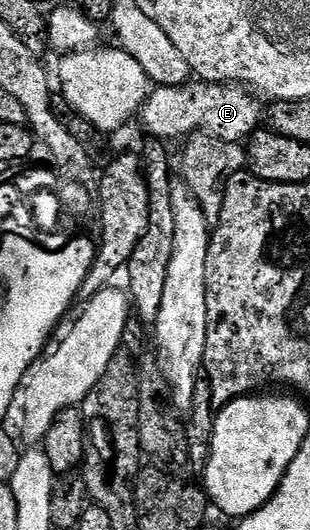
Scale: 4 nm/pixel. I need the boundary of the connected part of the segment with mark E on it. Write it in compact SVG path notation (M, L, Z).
M193 80L188 84L183 86L157 86L156 89L152 91L149 95L149 99L145 102L145 105L141 107L139 111L139 122L145 125L145 130L149 133L148 137L153 140L170 140L169 138L177 138L182 134L182 136L188 136L190 134L196 134L198 132L202 134L210 134L215 136L219 140L227 140L228 142L240 142L244 143L246 139L252 135L253 131L258 129L263 122L263 106L261 110L262 99L258 97L256 93L250 92L246 87L240 84L226 84L223 82L207 82L204 80Z

